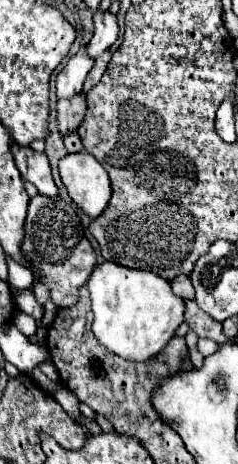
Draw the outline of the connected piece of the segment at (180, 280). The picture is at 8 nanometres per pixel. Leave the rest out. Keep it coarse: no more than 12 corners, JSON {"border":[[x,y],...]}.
{"border":[[177,276],[171,282],[173,292],[183,300],[193,300],[189,276]]}

